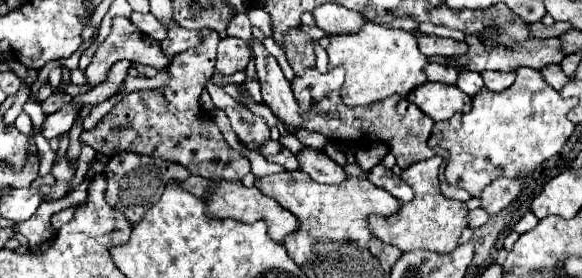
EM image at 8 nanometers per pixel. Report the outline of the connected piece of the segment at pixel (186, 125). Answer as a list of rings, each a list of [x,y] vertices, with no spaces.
[[[203,30],[203,44],[175,56],[167,68],[167,74],[171,76],[167,86],[155,90],[135,90],[123,96],[121,102],[117,102],[95,128],[81,132],[81,144],[91,146],[95,152],[105,154],[107,158],[123,150],[159,156],[163,160],[177,162],[191,174],[203,176],[207,180],[241,180],[245,174],[249,174],[249,160],[225,142],[217,124],[209,120],[211,114],[205,112],[199,104],[201,90],[215,74],[215,50],[219,40],[221,38],[215,30]]]

